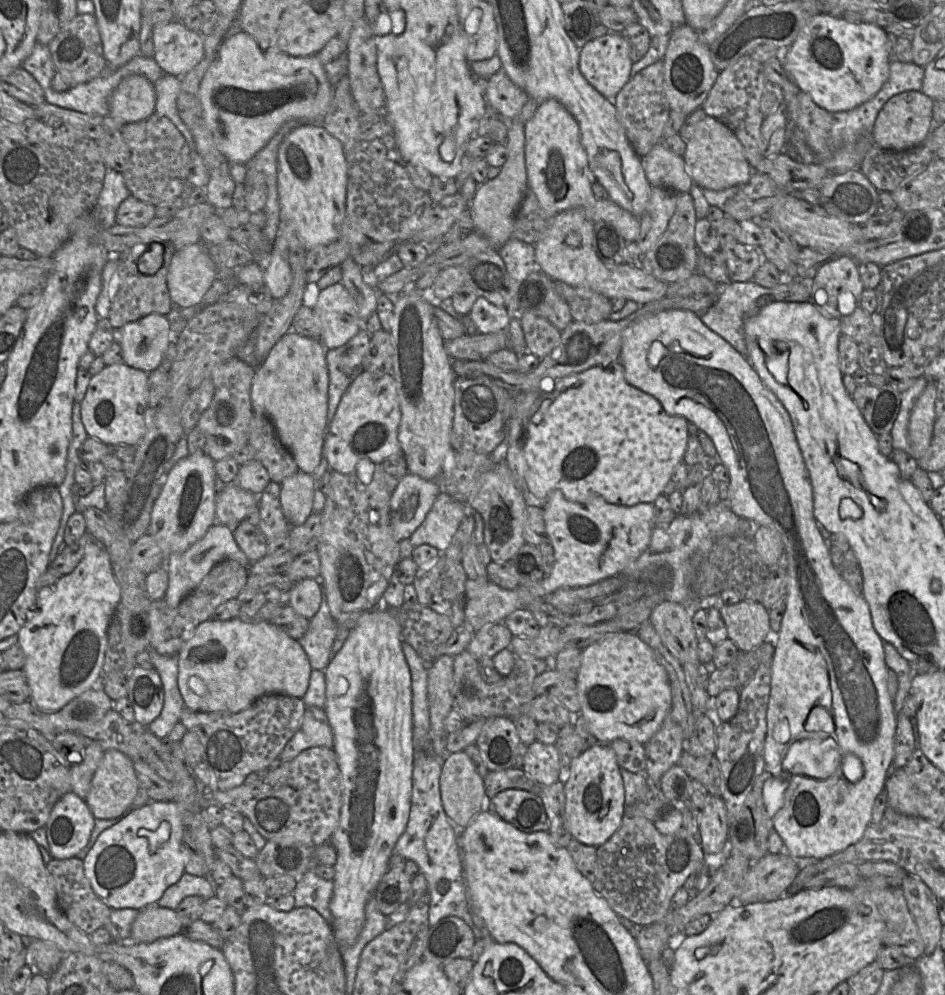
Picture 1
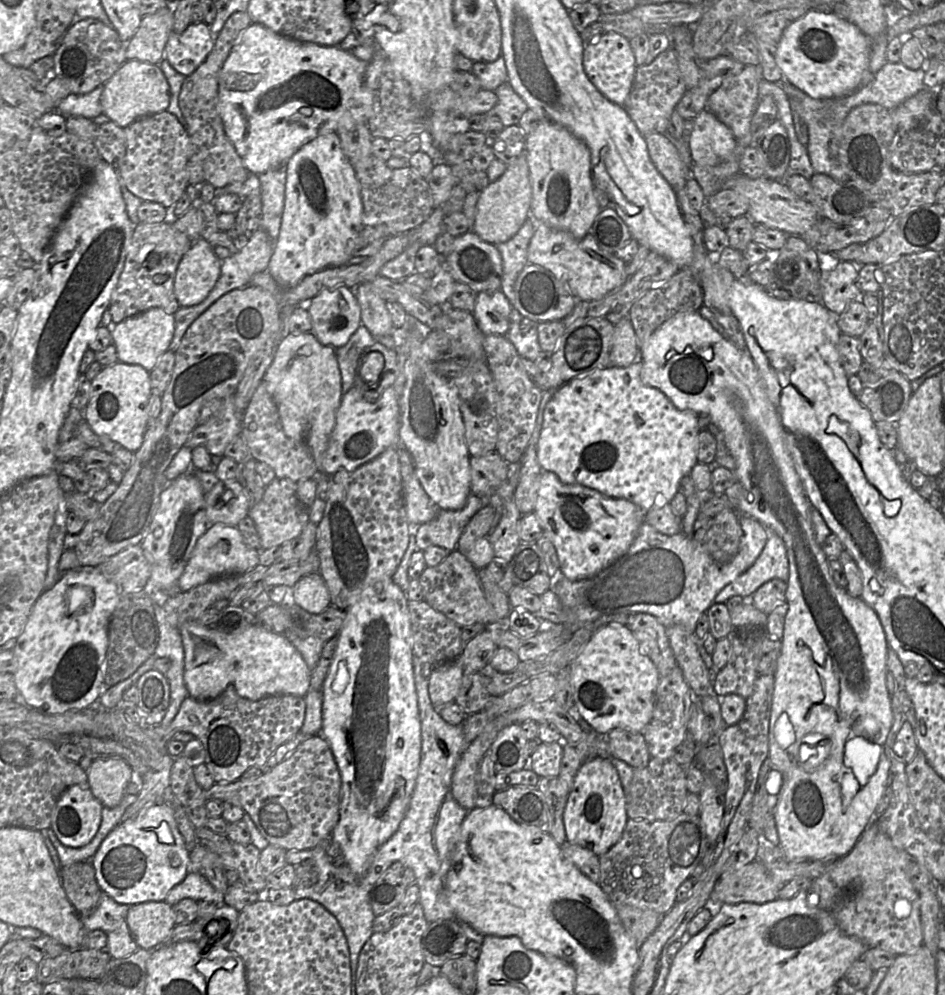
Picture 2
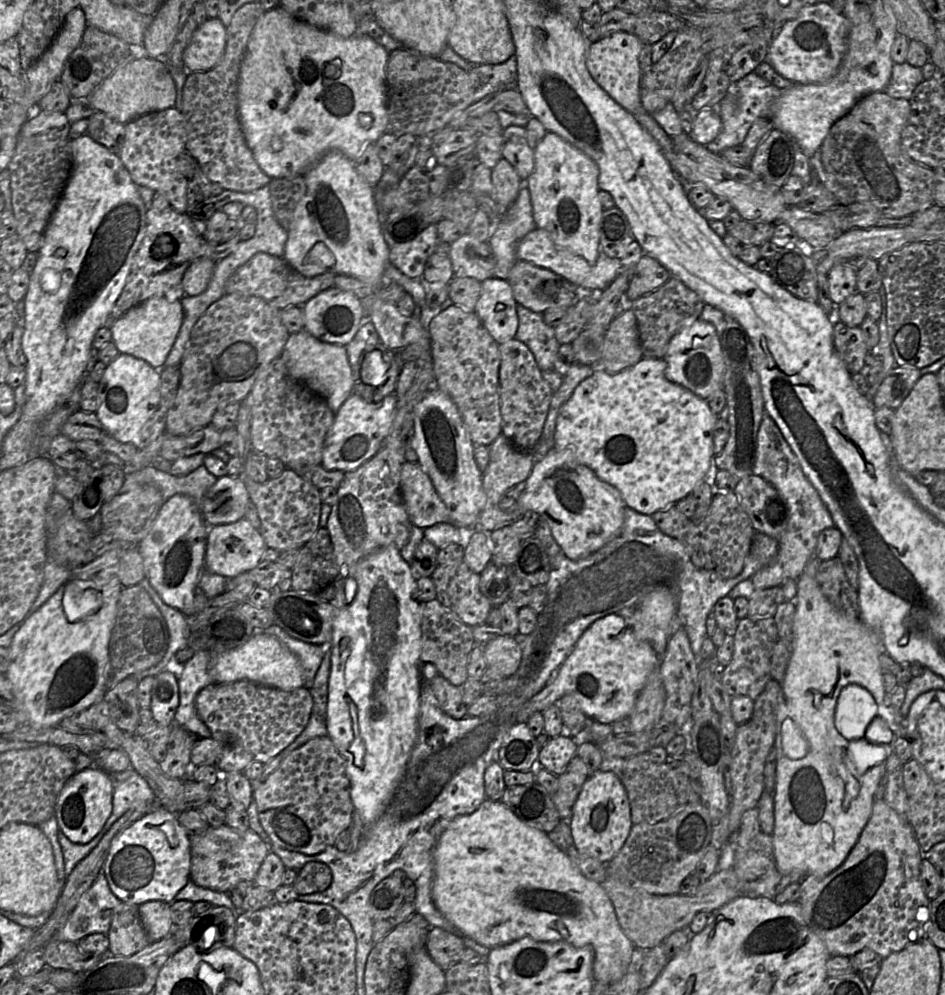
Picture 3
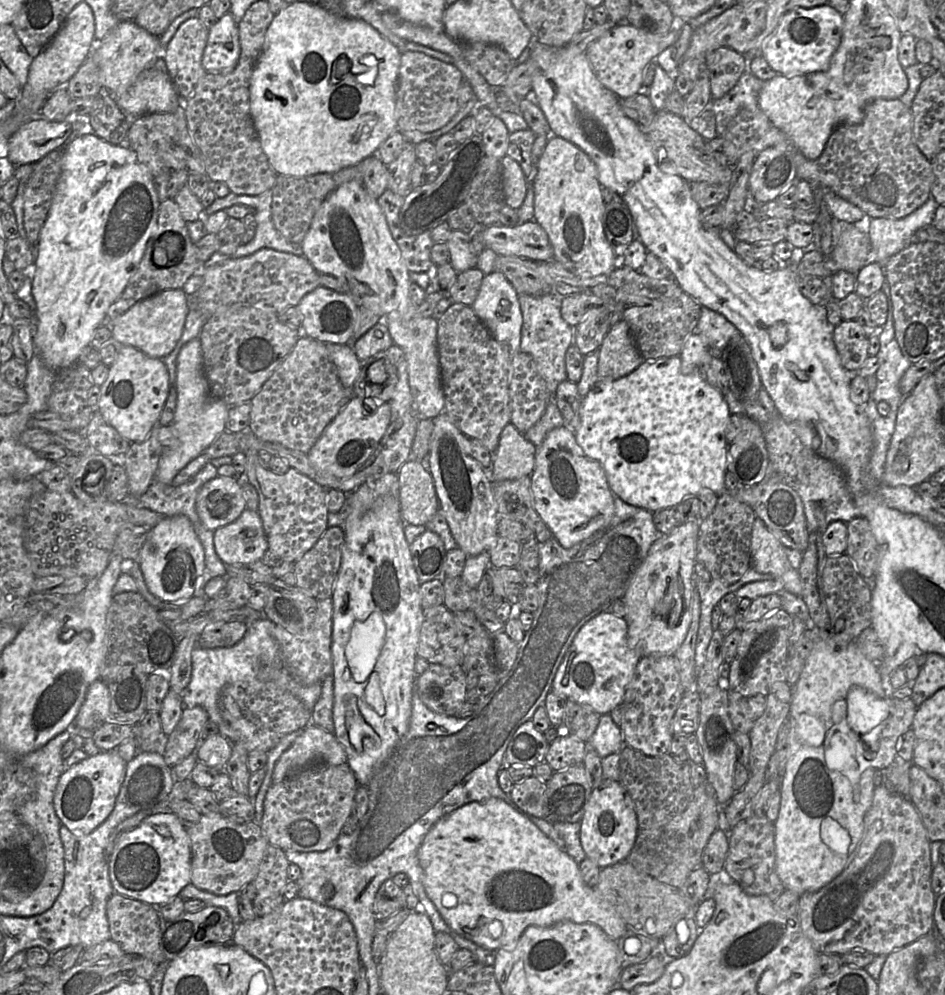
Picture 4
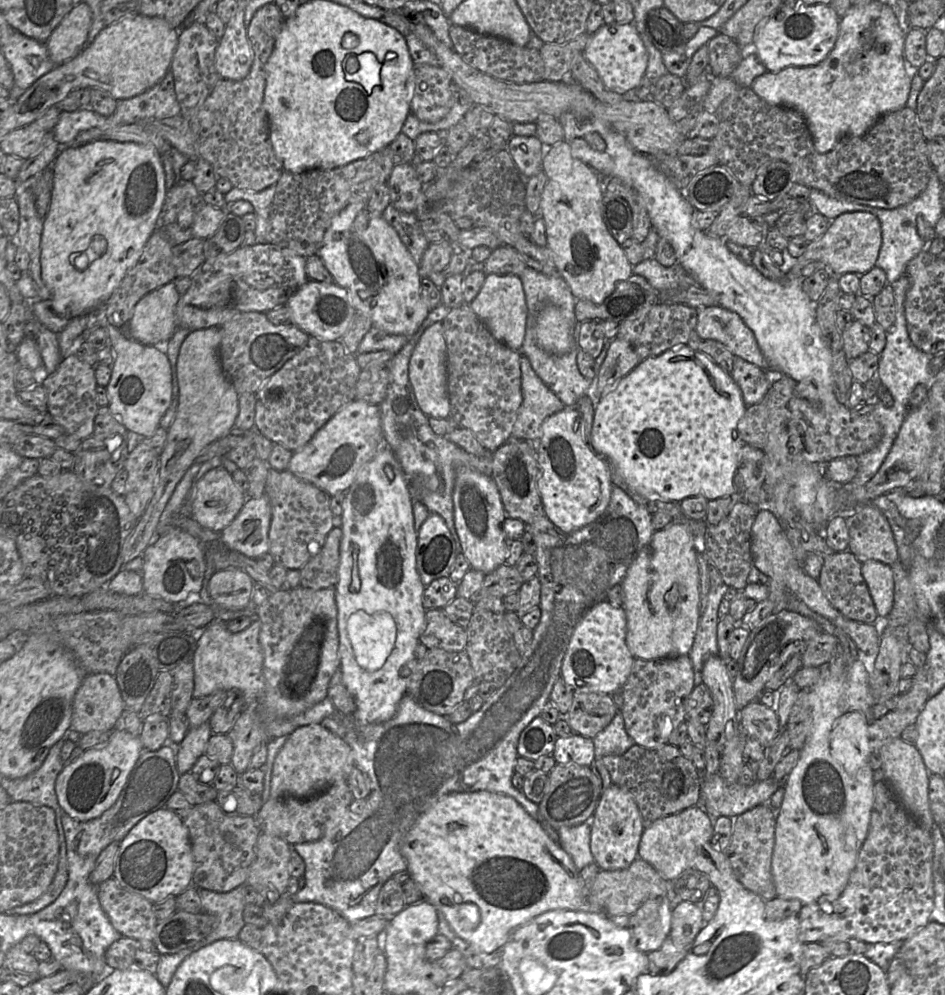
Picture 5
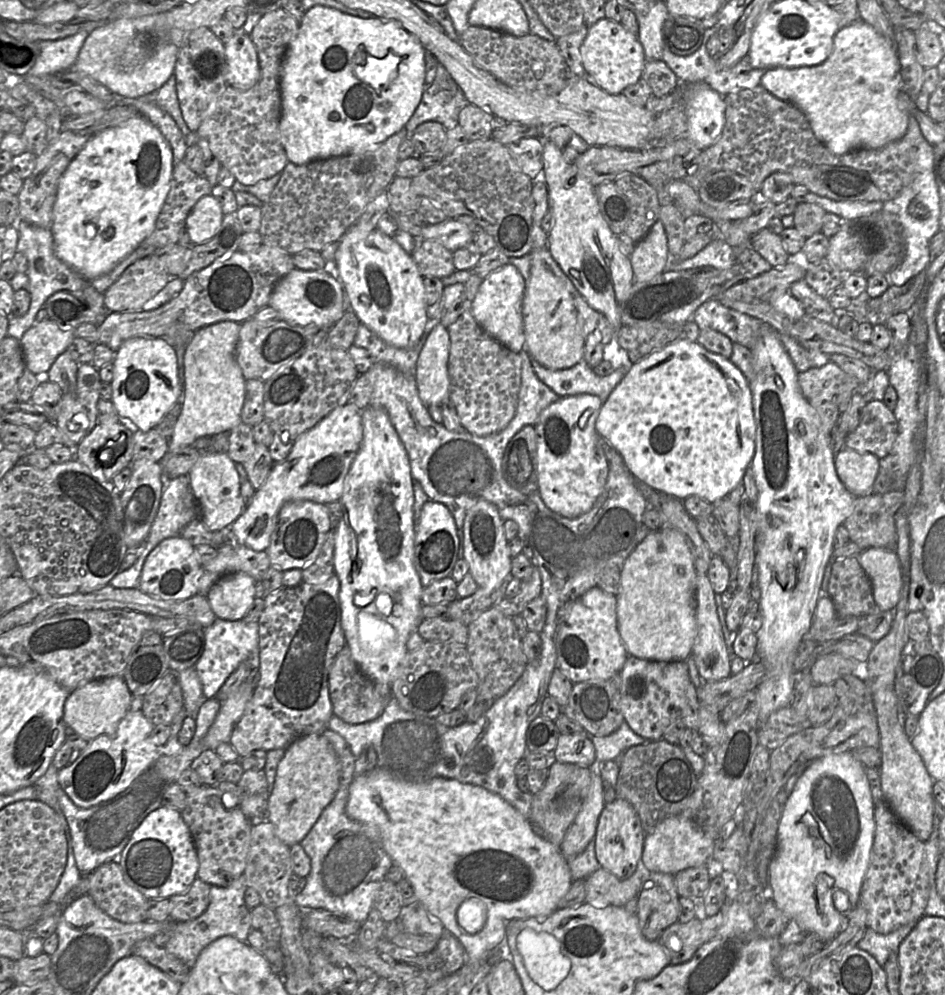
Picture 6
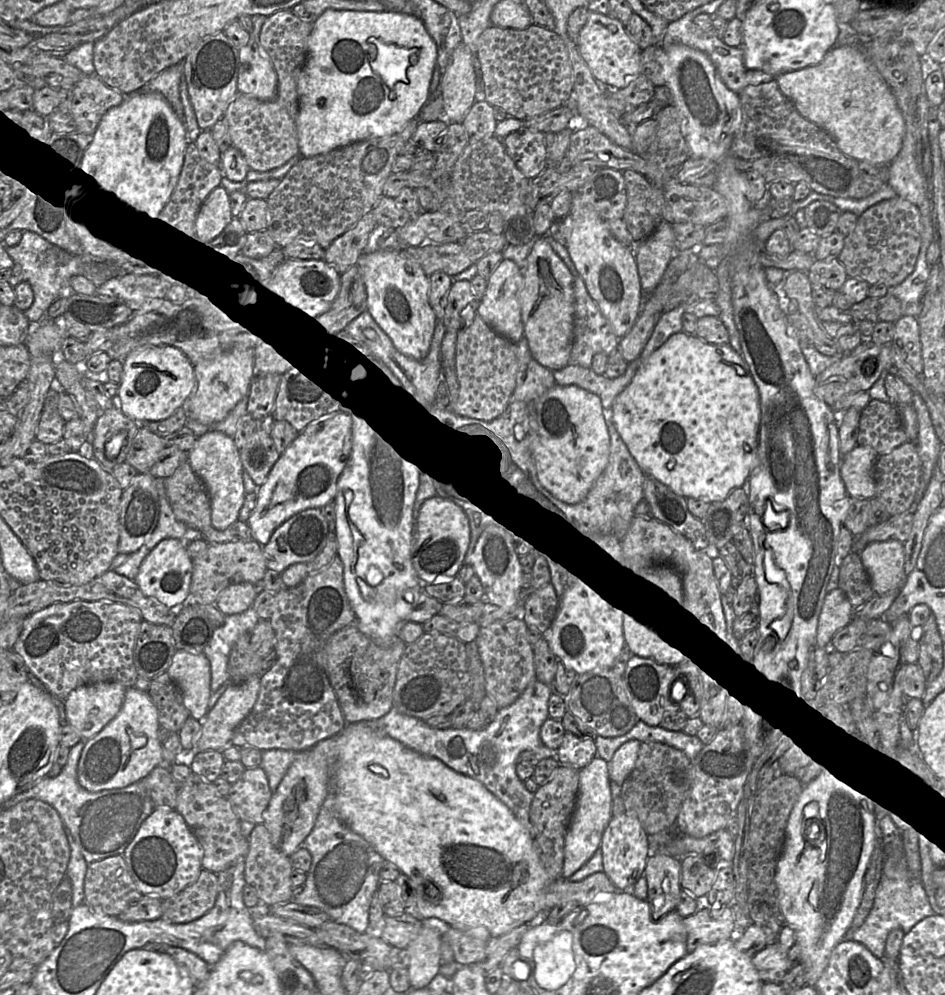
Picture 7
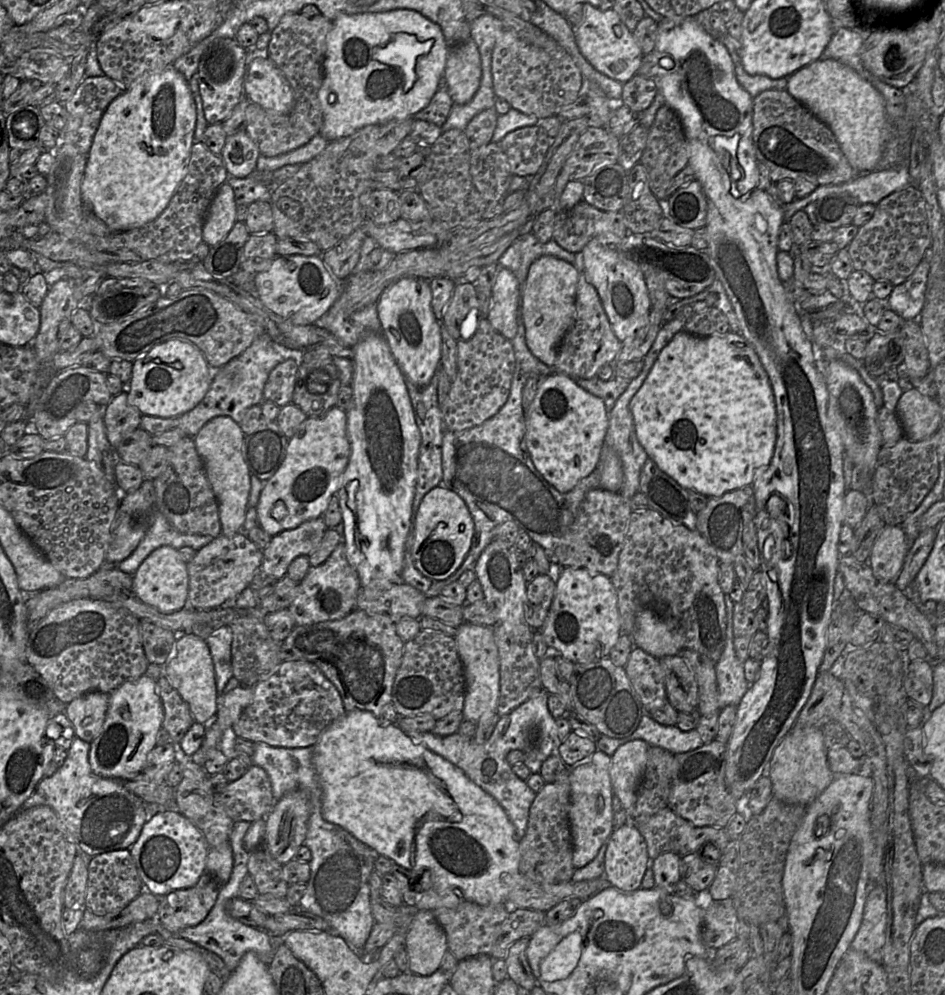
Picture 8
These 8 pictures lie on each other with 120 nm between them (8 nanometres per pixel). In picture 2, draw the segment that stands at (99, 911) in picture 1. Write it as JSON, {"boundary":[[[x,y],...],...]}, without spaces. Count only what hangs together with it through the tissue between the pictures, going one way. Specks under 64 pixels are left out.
{"boundary":[[[90,862],[62,866],[59,872],[67,898],[80,917],[90,915],[98,906],[102,891]]]}

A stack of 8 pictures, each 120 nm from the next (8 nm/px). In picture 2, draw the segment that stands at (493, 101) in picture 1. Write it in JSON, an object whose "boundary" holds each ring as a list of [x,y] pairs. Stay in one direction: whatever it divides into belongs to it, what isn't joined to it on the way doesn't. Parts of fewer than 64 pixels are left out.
{"boundary":[[[508,80],[499,85],[494,92],[498,98],[497,103],[485,114],[498,115],[505,127],[517,125],[524,112],[529,108],[527,103],[513,90]]]}

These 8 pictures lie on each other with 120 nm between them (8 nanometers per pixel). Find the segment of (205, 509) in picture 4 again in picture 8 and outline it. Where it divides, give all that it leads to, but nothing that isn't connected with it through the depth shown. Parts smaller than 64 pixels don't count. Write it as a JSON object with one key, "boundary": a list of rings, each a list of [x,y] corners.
{"boundary":[[[228,416],[211,419],[194,437],[196,450],[203,460],[207,478],[218,501],[222,535],[231,537],[243,532],[251,488],[250,471],[244,459],[245,434]]]}

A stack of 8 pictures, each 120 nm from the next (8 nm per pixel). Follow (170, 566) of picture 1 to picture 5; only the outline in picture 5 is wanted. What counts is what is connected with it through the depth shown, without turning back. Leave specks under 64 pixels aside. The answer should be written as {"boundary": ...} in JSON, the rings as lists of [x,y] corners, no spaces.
{"boundary":[[[268,497],[247,498],[238,515],[220,532],[221,539],[229,550],[256,558],[269,551],[270,523]]]}

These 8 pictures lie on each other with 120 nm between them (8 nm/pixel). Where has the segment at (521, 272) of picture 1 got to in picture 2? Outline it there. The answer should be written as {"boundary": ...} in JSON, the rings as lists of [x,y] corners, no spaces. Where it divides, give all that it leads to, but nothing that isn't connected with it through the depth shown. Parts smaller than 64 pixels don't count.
{"boundary":[[[528,217],[519,231],[508,241],[497,246],[503,259],[501,290],[513,306],[516,279],[528,262],[528,247],[535,227]]]}

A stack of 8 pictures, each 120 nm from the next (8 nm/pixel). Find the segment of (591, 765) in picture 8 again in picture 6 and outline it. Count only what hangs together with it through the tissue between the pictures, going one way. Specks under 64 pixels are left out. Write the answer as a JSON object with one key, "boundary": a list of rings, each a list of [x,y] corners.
{"boundary":[[[599,762],[589,767],[591,783],[588,794],[574,822],[568,828],[561,844],[563,856],[568,859],[582,853],[596,834],[599,817],[604,809],[603,780]]]}

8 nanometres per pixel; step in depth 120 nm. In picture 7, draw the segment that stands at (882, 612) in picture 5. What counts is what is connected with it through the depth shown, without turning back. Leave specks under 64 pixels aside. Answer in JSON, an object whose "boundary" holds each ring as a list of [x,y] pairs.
{"boundary":[[[873,542],[861,550],[859,555],[876,595],[902,588],[907,577],[904,573],[905,555],[902,542]]]}

